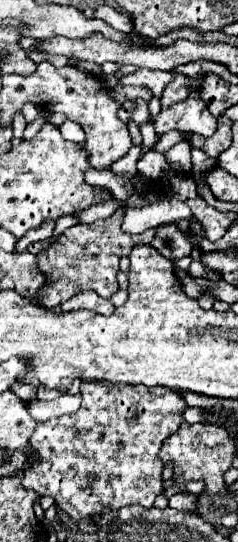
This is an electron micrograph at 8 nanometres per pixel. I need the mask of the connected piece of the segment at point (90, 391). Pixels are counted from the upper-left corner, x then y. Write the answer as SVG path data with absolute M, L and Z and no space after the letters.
M83 382L81 384L81 408L75 414L65 414L37 424L29 446L33 454L23 470L21 484L35 490L39 496L53 496L59 510L65 510L71 518L97 518L105 508L117 510L129 504L143 508L153 506L155 496L163 490L163 462L159 460L159 448L181 424L181 412L187 408L183 398L165 386L119 386L105 382Z

